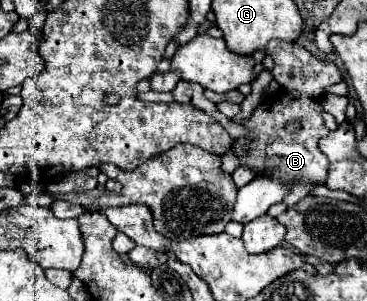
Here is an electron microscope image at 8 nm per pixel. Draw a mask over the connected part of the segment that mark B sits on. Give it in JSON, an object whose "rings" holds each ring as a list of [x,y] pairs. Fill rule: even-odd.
{"rings":[[[272,39],[266,45],[266,53],[272,55],[274,59],[274,69],[272,69],[273,78],[282,87],[282,91],[276,94],[274,99],[268,99],[268,103],[263,102],[258,105],[252,113],[252,119],[246,123],[248,129],[256,131],[256,137],[252,139],[237,139],[232,144],[232,151],[238,157],[240,165],[250,167],[255,175],[274,175],[277,179],[283,180],[286,184],[290,182],[290,193],[284,199],[286,207],[296,205],[302,197],[306,197],[315,185],[322,185],[328,177],[328,159],[326,155],[318,149],[318,141],[320,137],[324,137],[328,133],[328,129],[324,127],[322,121],[322,105],[320,105],[320,97],[322,93],[334,85],[342,81],[342,69],[334,63],[334,61],[326,61],[320,59],[316,55],[312,55],[310,51],[306,51],[304,47],[300,47],[298,43],[286,43],[286,41],[278,41]],[[288,121],[300,121],[300,129],[290,133],[286,131],[286,123]]]}

